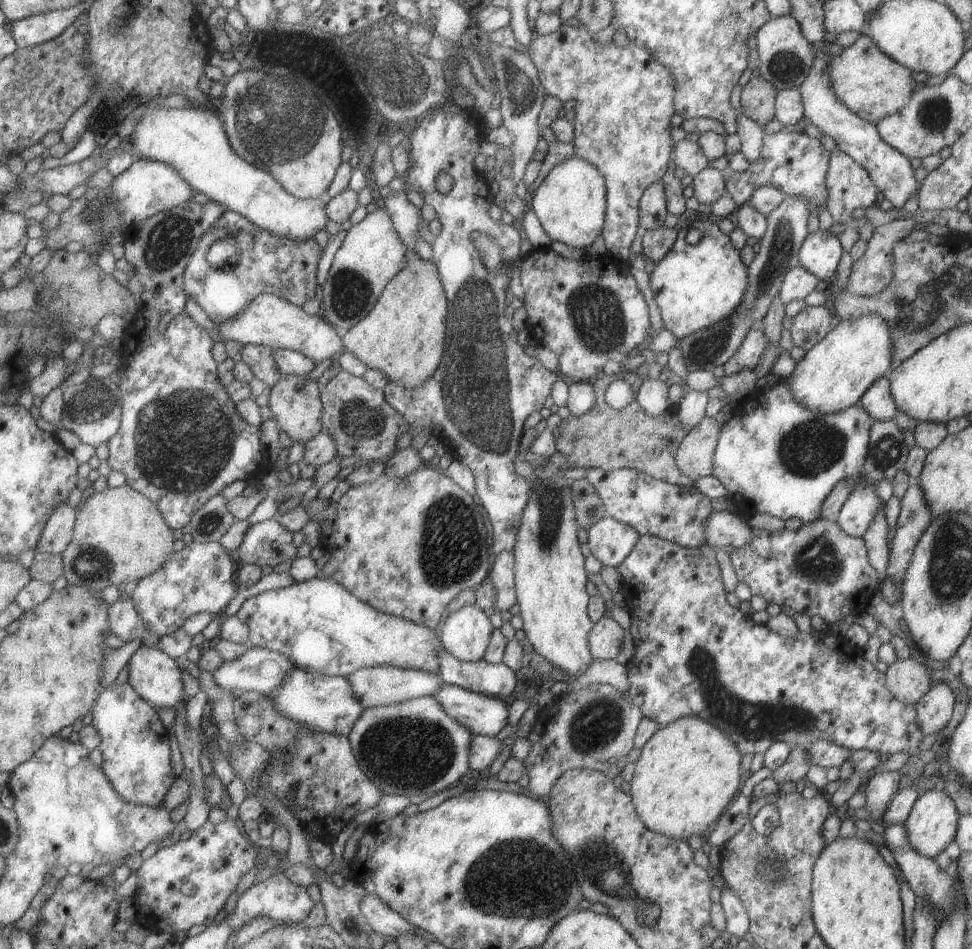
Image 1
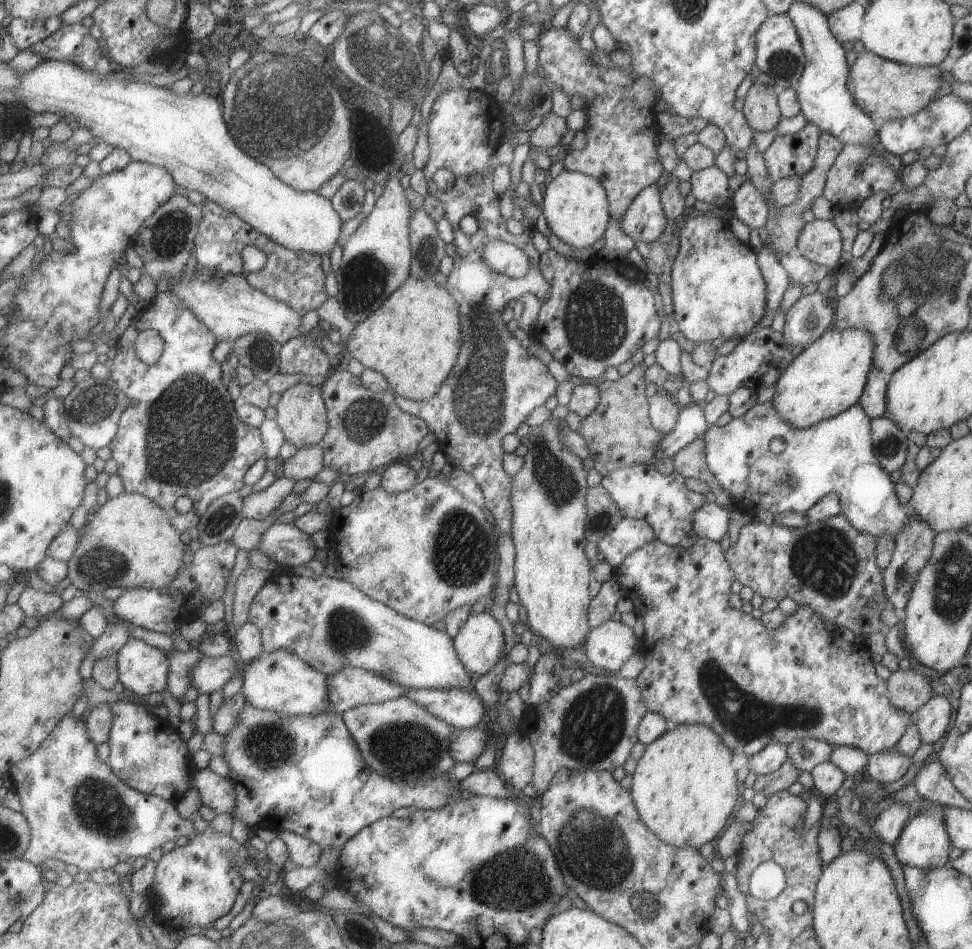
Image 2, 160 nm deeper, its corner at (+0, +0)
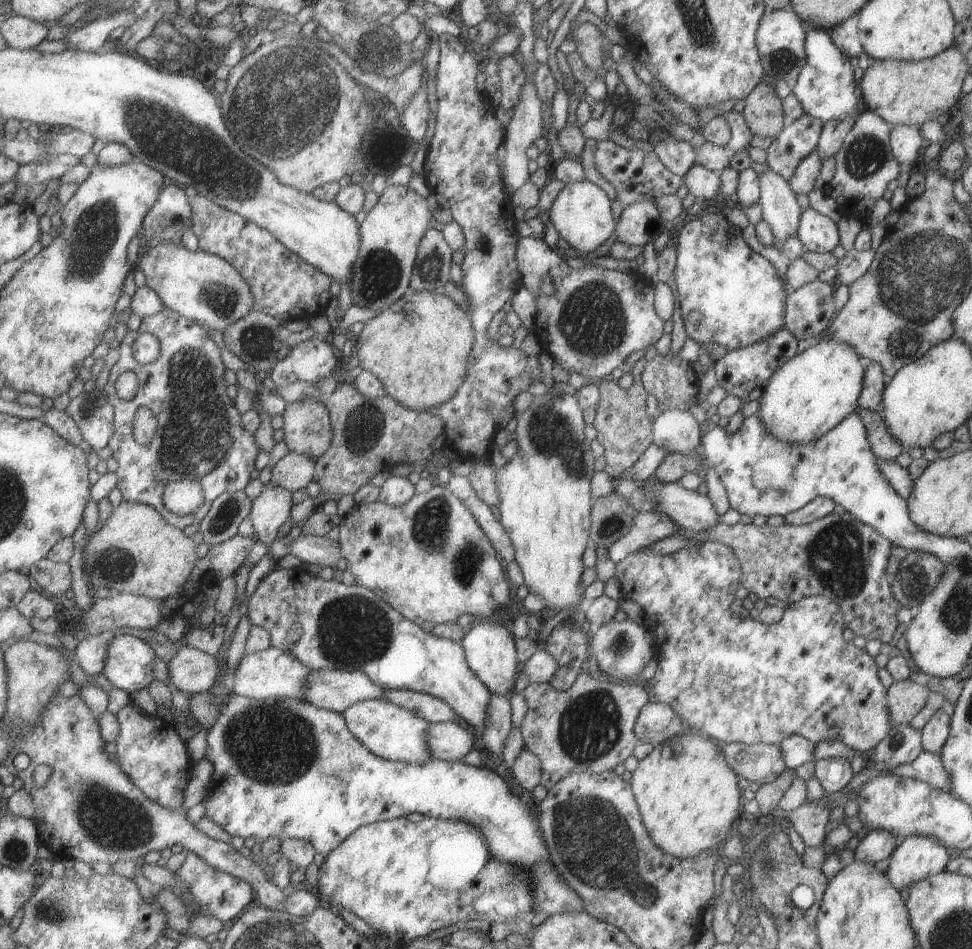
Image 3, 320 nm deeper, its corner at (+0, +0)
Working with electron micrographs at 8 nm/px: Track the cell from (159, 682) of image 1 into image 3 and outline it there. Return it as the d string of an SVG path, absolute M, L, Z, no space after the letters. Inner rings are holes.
M131 634L114 636L108 644L104 676L127 694L147 688L153 680L156 652L141 638Z

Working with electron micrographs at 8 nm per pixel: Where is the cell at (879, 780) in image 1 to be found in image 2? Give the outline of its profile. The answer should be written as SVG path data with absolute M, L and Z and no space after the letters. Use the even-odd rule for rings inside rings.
M895 748L868 756L864 769L873 782L891 784L902 778L911 764L911 758L899 754Z

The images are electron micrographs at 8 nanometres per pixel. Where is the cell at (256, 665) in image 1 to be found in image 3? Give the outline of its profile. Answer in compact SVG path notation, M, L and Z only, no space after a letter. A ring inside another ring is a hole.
M186 643L168 662L167 669L172 689L188 695L209 691L219 676L215 656Z

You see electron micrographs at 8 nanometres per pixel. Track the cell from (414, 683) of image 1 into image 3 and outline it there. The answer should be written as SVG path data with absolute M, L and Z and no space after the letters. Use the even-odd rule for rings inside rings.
M309 669L310 675L304 686L304 699L319 708L342 713L357 701L383 699L385 689L371 680L364 672L347 672L337 669Z

